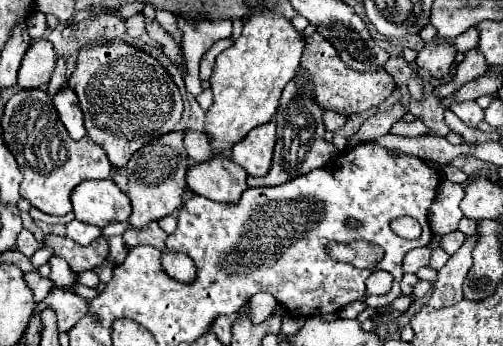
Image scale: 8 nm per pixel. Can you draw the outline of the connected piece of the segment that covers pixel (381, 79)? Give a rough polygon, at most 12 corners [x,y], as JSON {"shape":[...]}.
{"shape":[[317,31],[301,69],[319,107],[355,115],[395,89],[383,71],[353,71]]}

